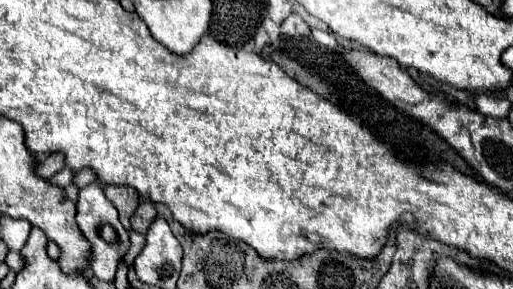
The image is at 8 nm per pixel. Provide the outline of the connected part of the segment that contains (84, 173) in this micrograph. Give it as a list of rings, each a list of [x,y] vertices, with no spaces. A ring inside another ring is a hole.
[[[81,170],[81,172],[77,172],[77,174],[73,176],[73,184],[75,184],[77,188],[83,188],[85,184],[91,184],[91,182],[99,182],[99,180],[97,180],[97,176],[95,176],[93,172],[89,172],[89,170]]]

